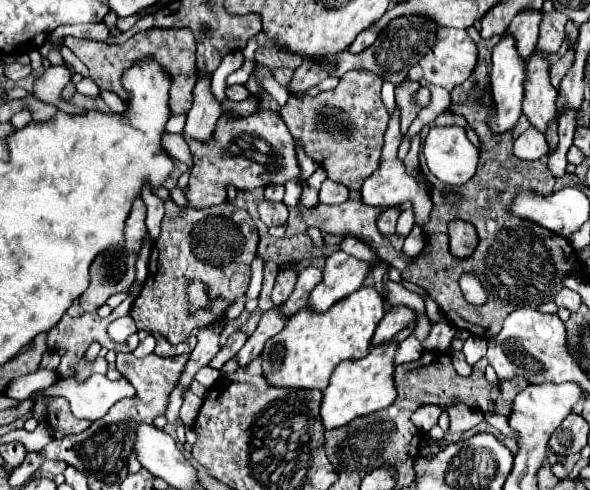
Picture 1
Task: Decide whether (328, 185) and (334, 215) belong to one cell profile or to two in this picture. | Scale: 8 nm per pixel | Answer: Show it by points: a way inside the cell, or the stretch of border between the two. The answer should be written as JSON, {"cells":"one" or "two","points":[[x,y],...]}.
{"cells":"two","points":[[319,201],[323,204],[328,204],[329,206],[340,205],[346,202],[346,200],[348,200],[352,196],[352,194]]}

